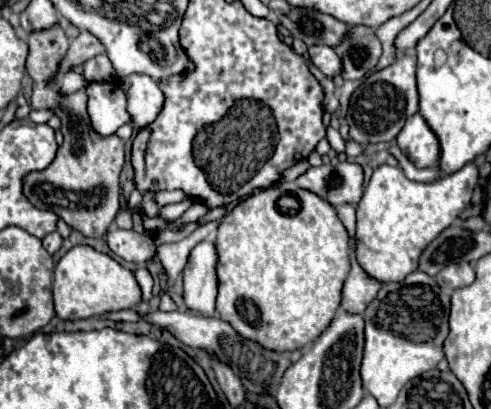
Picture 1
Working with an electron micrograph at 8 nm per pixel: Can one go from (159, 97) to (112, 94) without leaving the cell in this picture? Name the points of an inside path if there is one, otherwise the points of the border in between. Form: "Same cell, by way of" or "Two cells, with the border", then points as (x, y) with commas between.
Two cells, with the border (119, 78), (121, 88), (123, 89), (123, 92), (125, 92), (125, 96), (127, 97), (127, 110), (130, 116), (129, 125)

